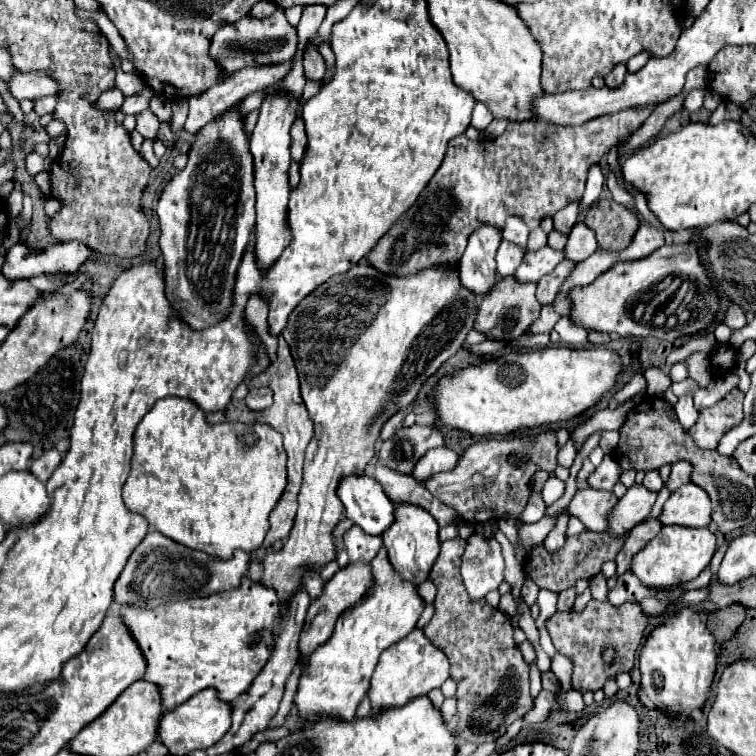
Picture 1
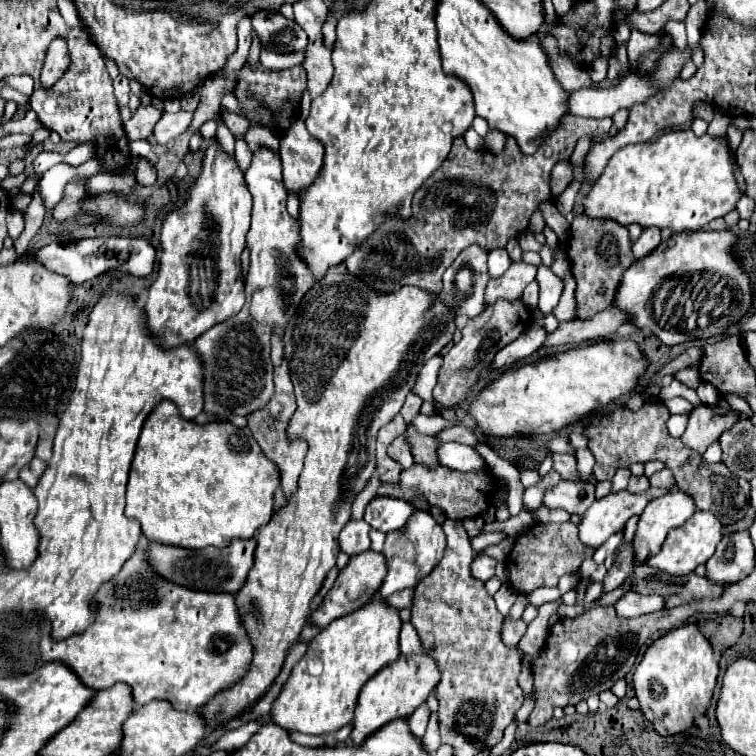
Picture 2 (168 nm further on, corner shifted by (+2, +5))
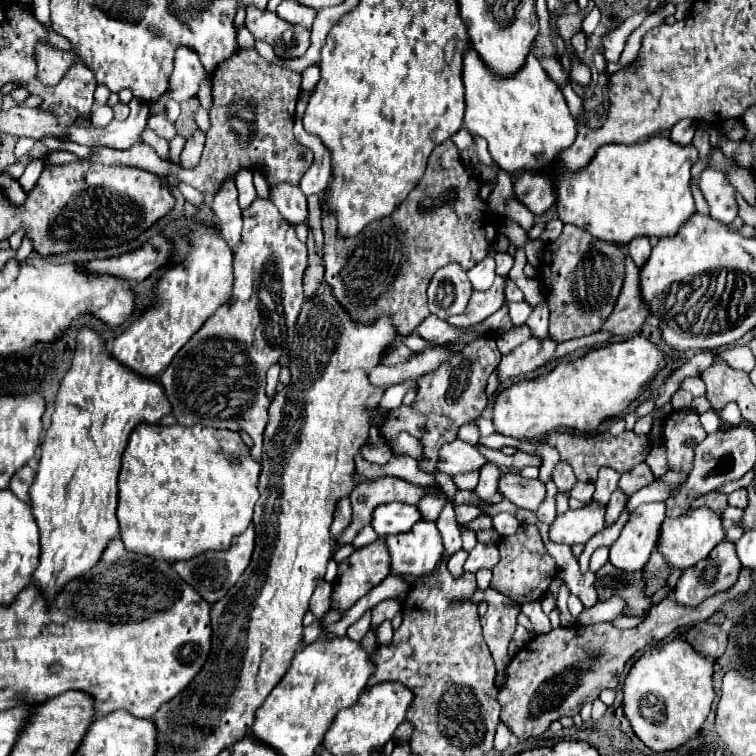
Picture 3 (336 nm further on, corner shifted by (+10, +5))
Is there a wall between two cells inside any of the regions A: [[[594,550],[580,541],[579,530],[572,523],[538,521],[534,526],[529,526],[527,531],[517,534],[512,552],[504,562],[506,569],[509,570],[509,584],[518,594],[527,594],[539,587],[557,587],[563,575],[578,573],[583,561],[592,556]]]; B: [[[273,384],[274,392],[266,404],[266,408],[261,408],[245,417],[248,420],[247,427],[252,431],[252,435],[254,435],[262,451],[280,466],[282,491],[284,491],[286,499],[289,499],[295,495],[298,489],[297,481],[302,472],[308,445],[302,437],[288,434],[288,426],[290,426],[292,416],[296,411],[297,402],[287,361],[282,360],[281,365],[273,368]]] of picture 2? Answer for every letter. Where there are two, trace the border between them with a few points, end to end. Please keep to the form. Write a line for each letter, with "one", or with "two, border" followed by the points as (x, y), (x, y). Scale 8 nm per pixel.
A: one
B: one

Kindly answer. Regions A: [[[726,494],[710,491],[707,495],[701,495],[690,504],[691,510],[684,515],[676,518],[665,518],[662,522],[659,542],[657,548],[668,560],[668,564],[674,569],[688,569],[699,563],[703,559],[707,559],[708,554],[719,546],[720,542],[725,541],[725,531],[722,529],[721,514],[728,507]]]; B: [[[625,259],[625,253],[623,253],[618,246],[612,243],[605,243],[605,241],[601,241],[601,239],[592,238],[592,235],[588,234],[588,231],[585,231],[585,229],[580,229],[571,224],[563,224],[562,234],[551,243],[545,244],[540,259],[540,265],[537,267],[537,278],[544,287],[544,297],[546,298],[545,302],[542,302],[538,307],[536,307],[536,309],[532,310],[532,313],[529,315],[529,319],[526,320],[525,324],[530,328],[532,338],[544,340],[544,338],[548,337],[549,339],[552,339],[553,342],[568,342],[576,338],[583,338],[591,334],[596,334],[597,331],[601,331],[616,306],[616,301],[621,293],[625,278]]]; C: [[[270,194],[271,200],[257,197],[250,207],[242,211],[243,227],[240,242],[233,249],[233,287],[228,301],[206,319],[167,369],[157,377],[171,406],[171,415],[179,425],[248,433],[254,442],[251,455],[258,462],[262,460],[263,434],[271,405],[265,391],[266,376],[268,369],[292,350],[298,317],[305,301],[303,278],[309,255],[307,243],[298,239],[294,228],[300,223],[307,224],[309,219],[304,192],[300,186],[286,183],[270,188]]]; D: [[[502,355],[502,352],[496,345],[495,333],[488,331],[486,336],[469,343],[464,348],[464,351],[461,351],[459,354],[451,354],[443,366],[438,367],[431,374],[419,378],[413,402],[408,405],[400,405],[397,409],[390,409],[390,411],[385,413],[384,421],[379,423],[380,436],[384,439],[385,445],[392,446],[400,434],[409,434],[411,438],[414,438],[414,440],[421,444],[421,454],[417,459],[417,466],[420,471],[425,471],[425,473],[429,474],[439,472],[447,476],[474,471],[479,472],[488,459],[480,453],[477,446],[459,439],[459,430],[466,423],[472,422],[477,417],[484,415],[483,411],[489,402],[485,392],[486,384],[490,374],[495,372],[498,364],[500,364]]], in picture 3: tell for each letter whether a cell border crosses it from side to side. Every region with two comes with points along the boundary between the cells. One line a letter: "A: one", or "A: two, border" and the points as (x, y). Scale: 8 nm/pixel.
A: two, border (691, 510), (704, 505), (720, 514)
B: two, border (545, 302), (548, 310), (548, 325), (546, 328), (548, 336)
C: two, border (271, 200), (281, 215), (293, 226)
D: two, border (458, 439), (447, 442), (438, 451), (437, 471)

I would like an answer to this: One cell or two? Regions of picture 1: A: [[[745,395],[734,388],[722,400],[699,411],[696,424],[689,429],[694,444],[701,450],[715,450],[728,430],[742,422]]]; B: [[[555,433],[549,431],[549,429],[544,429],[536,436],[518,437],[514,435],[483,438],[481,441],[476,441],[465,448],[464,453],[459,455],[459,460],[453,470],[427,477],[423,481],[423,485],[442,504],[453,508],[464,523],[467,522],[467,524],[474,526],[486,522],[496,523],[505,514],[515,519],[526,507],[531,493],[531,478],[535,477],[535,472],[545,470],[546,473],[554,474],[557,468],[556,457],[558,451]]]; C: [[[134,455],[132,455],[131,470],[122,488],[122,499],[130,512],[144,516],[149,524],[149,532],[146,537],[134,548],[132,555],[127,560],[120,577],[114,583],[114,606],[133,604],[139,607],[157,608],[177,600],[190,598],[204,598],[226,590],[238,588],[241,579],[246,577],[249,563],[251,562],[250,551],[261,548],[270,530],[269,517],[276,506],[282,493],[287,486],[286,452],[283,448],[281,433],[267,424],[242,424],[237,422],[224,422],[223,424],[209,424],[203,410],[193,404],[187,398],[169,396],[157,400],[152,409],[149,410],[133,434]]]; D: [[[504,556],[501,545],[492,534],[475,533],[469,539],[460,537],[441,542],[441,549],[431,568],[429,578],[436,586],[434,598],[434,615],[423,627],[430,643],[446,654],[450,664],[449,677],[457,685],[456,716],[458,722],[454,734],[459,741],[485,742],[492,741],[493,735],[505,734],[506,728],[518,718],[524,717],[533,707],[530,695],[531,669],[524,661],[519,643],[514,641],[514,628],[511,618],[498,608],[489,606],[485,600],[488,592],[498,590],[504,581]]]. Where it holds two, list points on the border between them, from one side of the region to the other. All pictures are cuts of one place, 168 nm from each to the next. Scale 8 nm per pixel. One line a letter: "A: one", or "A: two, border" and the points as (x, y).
A: one
B: one
C: two, border (150, 530), (156, 529), (178, 543), (222, 559), (230, 557), (238, 549), (248, 553)
D: two, border (467, 540), (461, 558), (460, 577), (466, 593), (471, 598), (484, 599)

